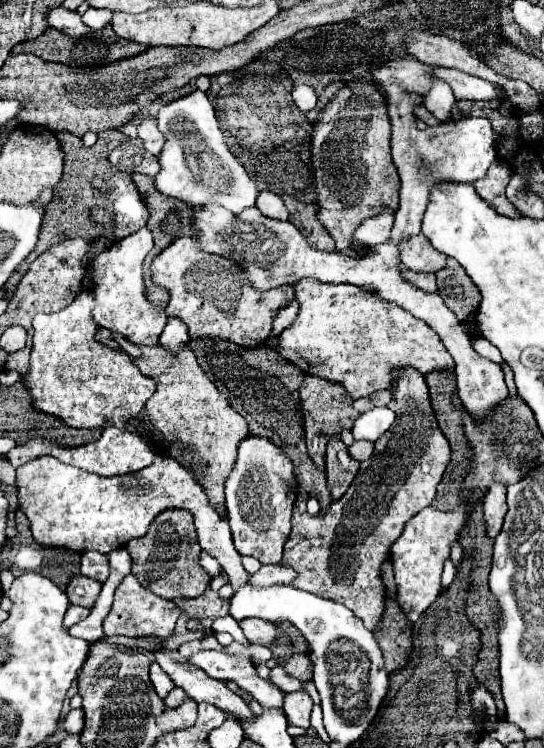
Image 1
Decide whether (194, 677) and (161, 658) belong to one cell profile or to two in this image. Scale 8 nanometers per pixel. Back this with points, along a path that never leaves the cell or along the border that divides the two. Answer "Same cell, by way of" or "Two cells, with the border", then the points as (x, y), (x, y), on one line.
Same cell, by way of (179, 669)

